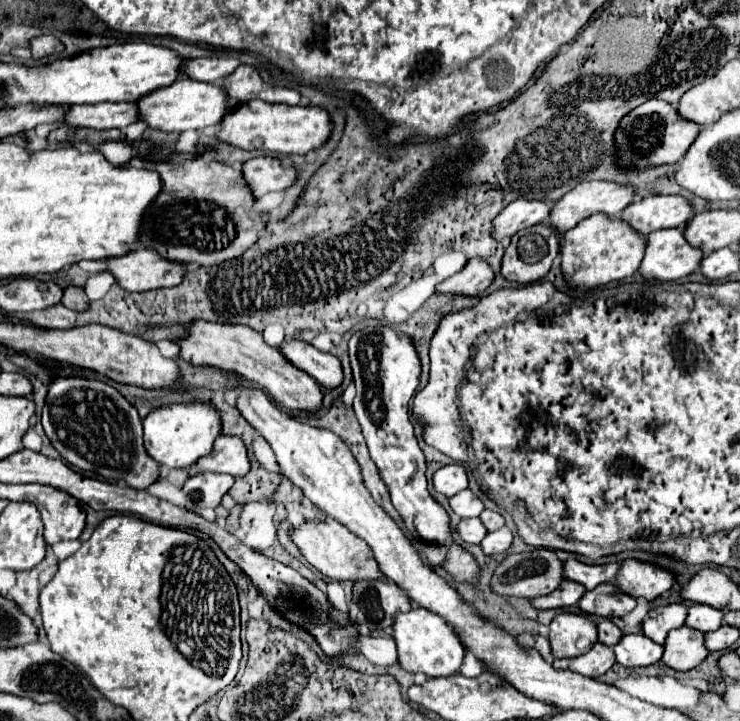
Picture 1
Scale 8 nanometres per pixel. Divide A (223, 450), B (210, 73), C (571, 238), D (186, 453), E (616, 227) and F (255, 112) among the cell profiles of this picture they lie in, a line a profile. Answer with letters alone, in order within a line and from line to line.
A
B
C E
D
F

